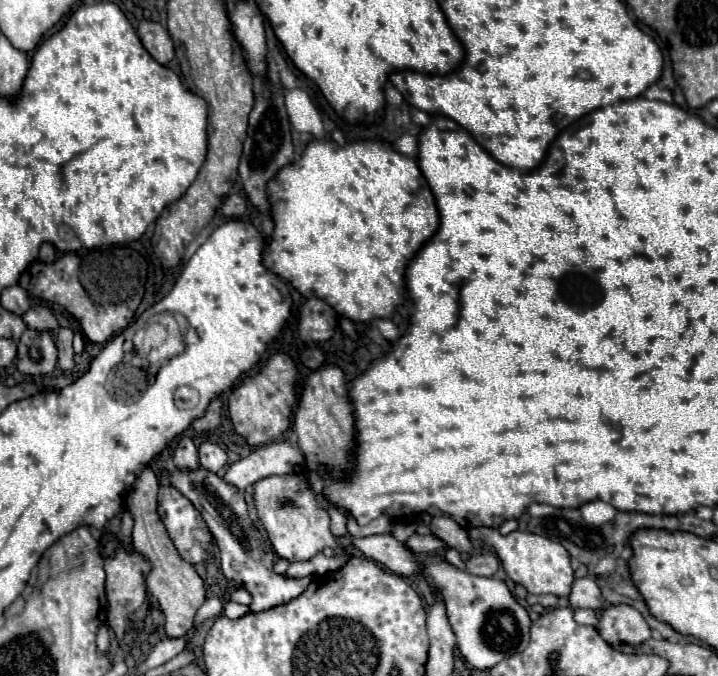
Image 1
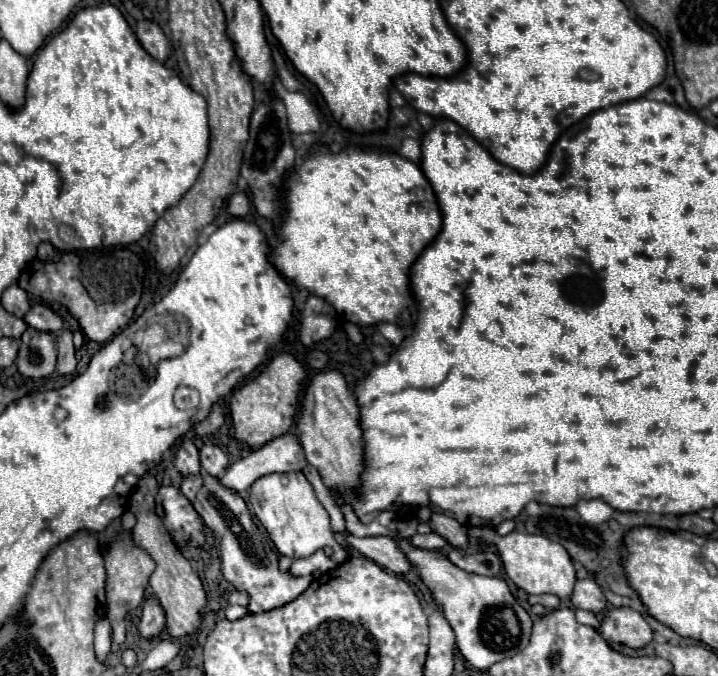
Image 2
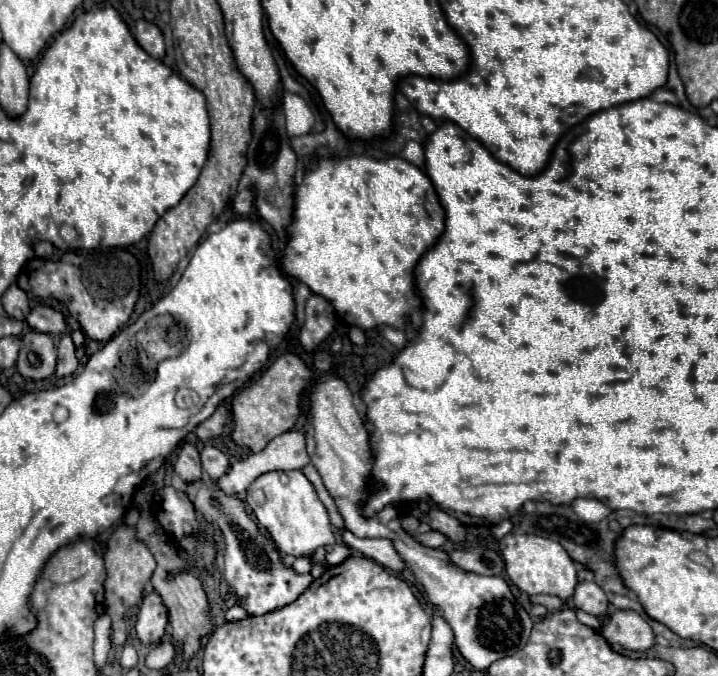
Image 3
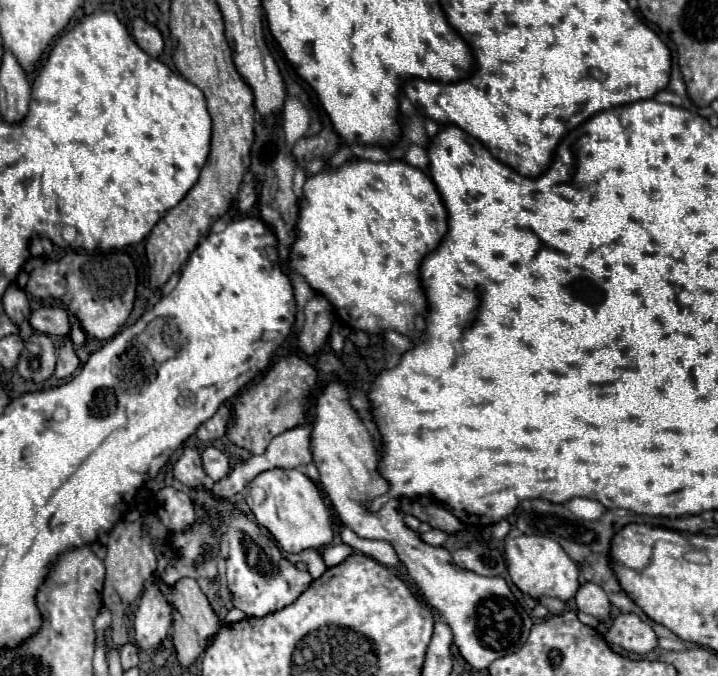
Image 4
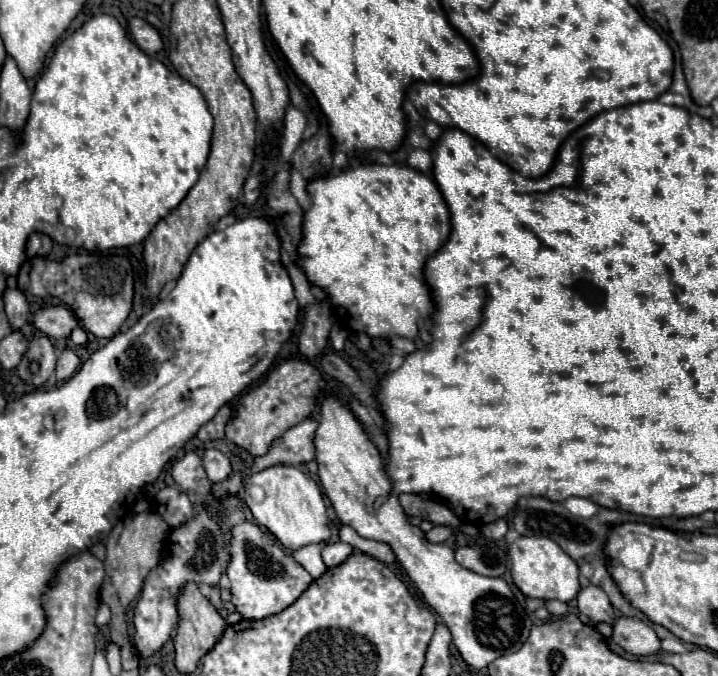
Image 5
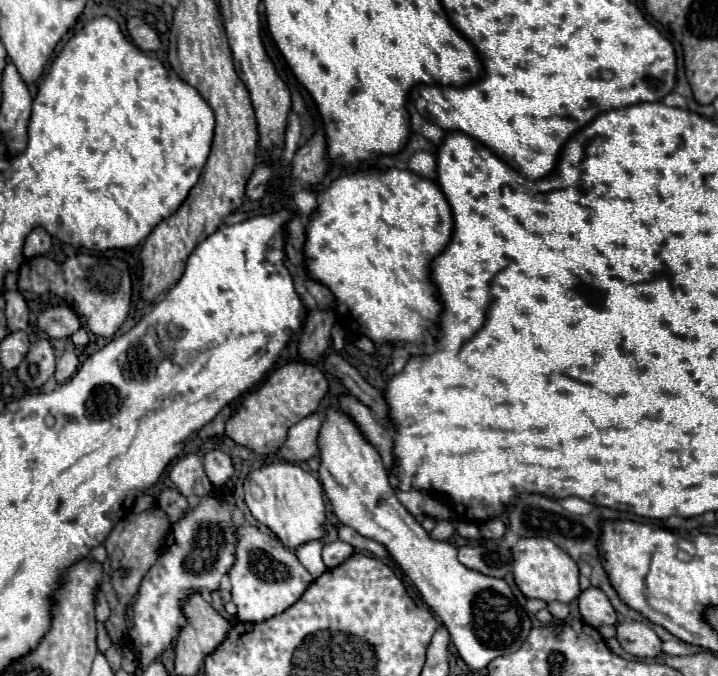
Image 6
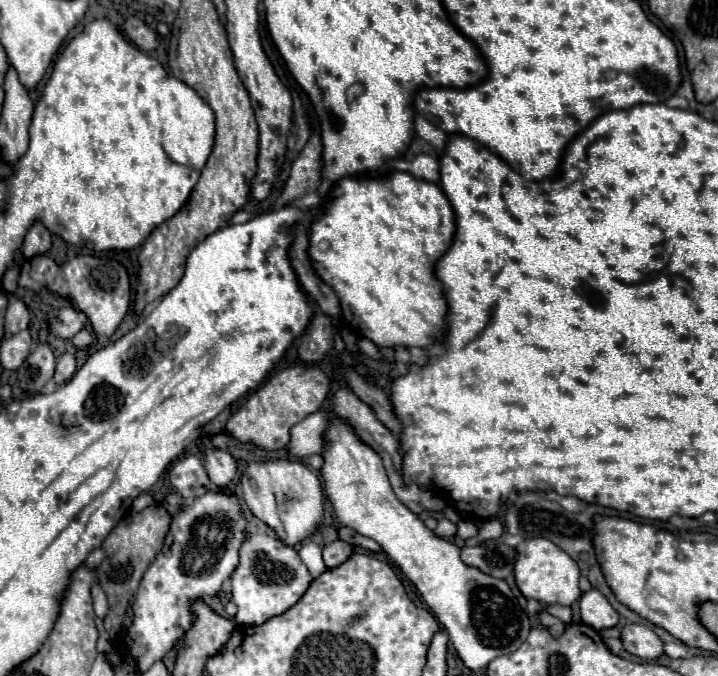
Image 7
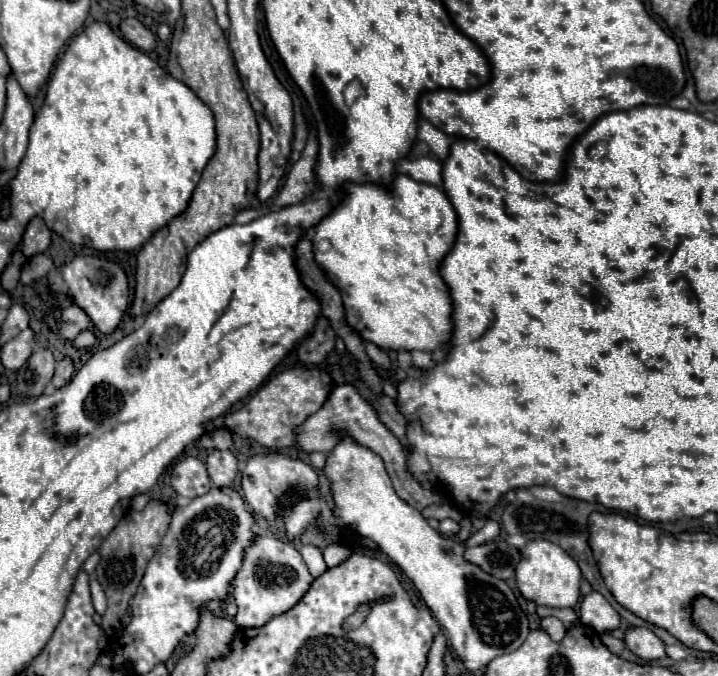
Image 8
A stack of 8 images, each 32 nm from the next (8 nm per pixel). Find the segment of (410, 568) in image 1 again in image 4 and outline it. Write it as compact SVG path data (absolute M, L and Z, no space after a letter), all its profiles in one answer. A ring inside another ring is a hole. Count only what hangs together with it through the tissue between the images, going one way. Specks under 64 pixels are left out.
M342 526L340 528L340 538L342 538L344 544L352 546L354 550L358 550L358 552L374 558L374 560L378 560L380 564L400 566L400 560L398 560L394 548L388 542L384 542L384 540L366 540L366 538L360 538L348 526Z

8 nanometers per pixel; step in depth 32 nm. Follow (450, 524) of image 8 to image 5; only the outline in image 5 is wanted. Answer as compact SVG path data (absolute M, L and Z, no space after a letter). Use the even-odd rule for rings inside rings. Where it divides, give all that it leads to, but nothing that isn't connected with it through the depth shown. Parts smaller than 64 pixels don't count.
M438 524L438 526L434 526L434 528L426 534L426 538L428 538L430 542L446 542L452 534L454 534L452 528L448 528L448 526L444 526L444 524Z

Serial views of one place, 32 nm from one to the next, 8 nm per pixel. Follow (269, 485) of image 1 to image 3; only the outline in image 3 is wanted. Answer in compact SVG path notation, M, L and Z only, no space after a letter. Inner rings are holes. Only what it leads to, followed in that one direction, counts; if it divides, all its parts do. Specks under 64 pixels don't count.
M276 470L258 476L248 486L246 496L256 520L270 532L276 548L282 554L304 556L312 554L320 546L334 546L334 532L324 504L320 502L312 482L300 470Z

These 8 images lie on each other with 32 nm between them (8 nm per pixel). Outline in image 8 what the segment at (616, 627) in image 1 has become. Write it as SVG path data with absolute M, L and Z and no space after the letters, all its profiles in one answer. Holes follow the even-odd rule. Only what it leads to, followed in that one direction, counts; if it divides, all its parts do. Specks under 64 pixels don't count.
M630 628L626 632L626 646L638 654L642 660L660 660L666 658L664 642L650 628Z

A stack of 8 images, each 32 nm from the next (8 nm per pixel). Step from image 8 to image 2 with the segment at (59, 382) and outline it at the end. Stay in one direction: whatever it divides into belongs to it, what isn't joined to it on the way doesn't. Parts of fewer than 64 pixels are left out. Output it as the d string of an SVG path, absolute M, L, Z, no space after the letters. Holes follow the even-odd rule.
M62 330L58 334L58 366L56 366L56 372L60 376L70 376L74 370L76 370L76 356L74 356L72 334L68 330Z

